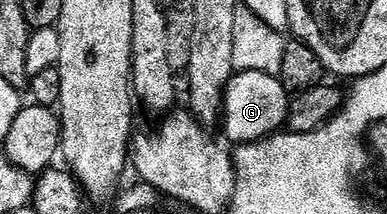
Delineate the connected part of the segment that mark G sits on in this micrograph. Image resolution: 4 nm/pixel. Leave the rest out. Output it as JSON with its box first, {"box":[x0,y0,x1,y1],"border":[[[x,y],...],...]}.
{"box":[222,70,290,144],"border":[[[253,70],[233,73],[222,99],[224,134],[232,144],[258,142],[277,133],[287,123],[289,105],[290,95],[277,75]]]}

